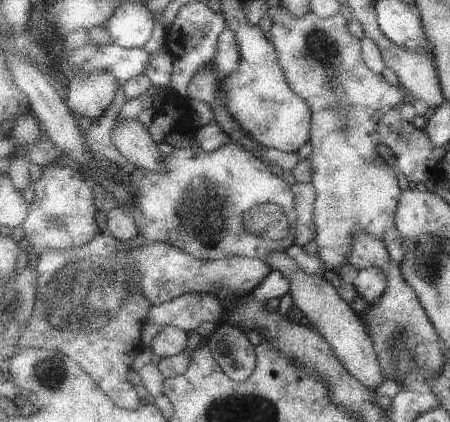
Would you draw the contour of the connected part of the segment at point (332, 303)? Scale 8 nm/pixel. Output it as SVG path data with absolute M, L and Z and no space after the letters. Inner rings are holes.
M269 251L267 263L271 269L285 273L285 277L289 279L289 295L292 297L293 305L299 308L312 326L329 341L336 357L345 365L346 369L349 369L349 373L353 377L357 377L357 381L375 391L376 387L387 380L373 339L369 336L361 319L351 309L351 305L339 297L337 289L326 281L321 273L307 273L283 251Z

